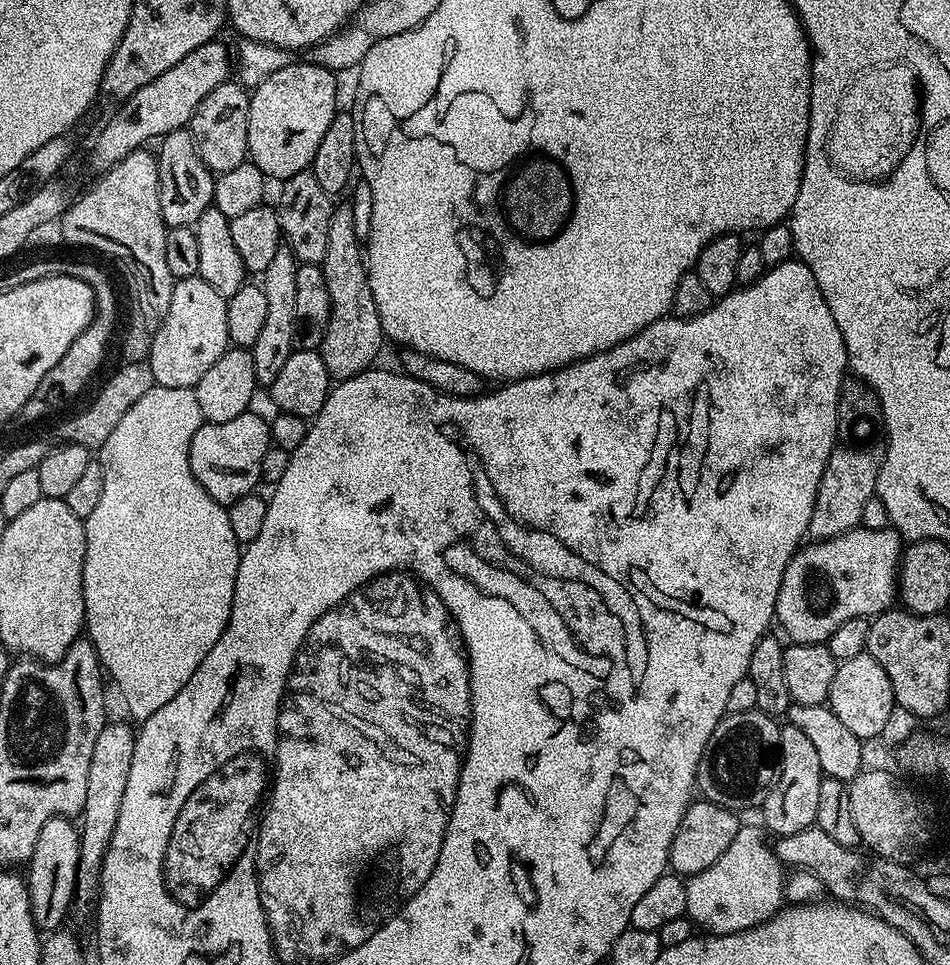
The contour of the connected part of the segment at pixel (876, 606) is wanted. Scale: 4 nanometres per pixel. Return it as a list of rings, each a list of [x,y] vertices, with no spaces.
[[[889,526],[882,530],[870,530],[866,527],[851,528],[846,534],[835,536],[829,540],[818,540],[805,543],[796,549],[796,553],[790,558],[786,568],[786,574],[782,576],[782,586],[778,590],[778,602],[776,603],[776,614],[774,617],[777,625],[784,627],[787,638],[793,644],[822,644],[828,641],[830,634],[842,626],[842,622],[850,622],[850,618],[875,618],[882,612],[889,611],[893,607],[898,596],[898,573],[900,570],[900,557],[902,555],[902,537],[895,527]]]

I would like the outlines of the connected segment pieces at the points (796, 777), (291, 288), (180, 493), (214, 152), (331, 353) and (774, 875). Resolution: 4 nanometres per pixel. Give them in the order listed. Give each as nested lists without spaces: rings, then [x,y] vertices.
[[[785,723],[780,730],[778,764],[779,760],[780,777],[774,780],[770,794],[765,798],[762,805],[765,824],[763,824],[763,827],[769,833],[772,831],[773,837],[776,838],[798,834],[802,830],[815,825],[819,786],[822,785],[825,778],[824,771],[820,768],[818,753],[815,752],[814,745],[806,739],[806,734],[802,734],[802,730],[798,730],[790,723]]]
[[[281,246],[270,266],[262,273],[262,287],[266,294],[266,322],[262,325],[262,331],[258,334],[258,342],[254,342],[251,354],[254,358],[254,374],[257,385],[271,386],[274,378],[282,371],[286,358],[297,347],[296,323],[298,322],[298,309],[295,300],[296,270],[298,261],[296,256],[287,246]]]
[[[153,386],[122,414],[118,426],[114,426],[114,434],[106,438],[104,447],[99,449],[98,456],[104,465],[104,481],[102,482],[102,498],[98,501],[98,507],[94,514],[90,514],[84,521],[84,533],[86,534],[86,558],[84,559],[84,622],[86,625],[87,639],[92,641],[96,648],[96,656],[99,658],[103,671],[116,683],[128,712],[137,718],[143,718],[150,714],[158,714],[190,677],[194,670],[202,666],[202,658],[210,654],[214,642],[222,638],[222,634],[228,625],[230,610],[234,602],[234,582],[240,565],[240,553],[242,546],[234,538],[234,530],[230,530],[230,518],[228,509],[220,504],[194,478],[190,470],[190,458],[188,447],[199,430],[204,415],[198,410],[198,398],[195,388],[162,388]]]
[[[229,82],[218,86],[218,90],[210,90],[192,115],[190,131],[196,149],[202,162],[214,174],[234,170],[234,166],[249,159],[248,97],[249,93],[239,83]]]
[[[333,207],[330,238],[326,242],[326,258],[322,267],[326,278],[326,290],[330,290],[332,313],[330,314],[330,322],[326,326],[324,340],[318,351],[322,362],[326,362],[326,370],[329,376],[332,377],[333,381],[339,382],[357,376],[359,372],[367,372],[369,368],[377,363],[376,355],[379,354],[380,347],[386,344],[386,337],[378,314],[378,306],[374,302],[374,294],[370,290],[370,282],[368,281],[366,252],[362,247],[362,241],[358,238],[358,234],[354,234],[354,214],[351,207]]]
[[[741,826],[738,834],[734,834],[734,842],[726,846],[726,854],[714,866],[687,877],[687,915],[693,925],[701,924],[705,933],[725,936],[765,924],[785,903],[780,859],[769,845],[768,848],[764,845],[765,833],[757,828]]]

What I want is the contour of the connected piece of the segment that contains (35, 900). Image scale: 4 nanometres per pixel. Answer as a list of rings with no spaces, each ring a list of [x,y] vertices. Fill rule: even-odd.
[[[55,816],[42,826],[34,854],[26,865],[28,898],[37,928],[56,930],[68,916],[76,895],[76,875],[80,857],[80,829],[69,817]],[[48,928],[48,929],[47,929]]]

